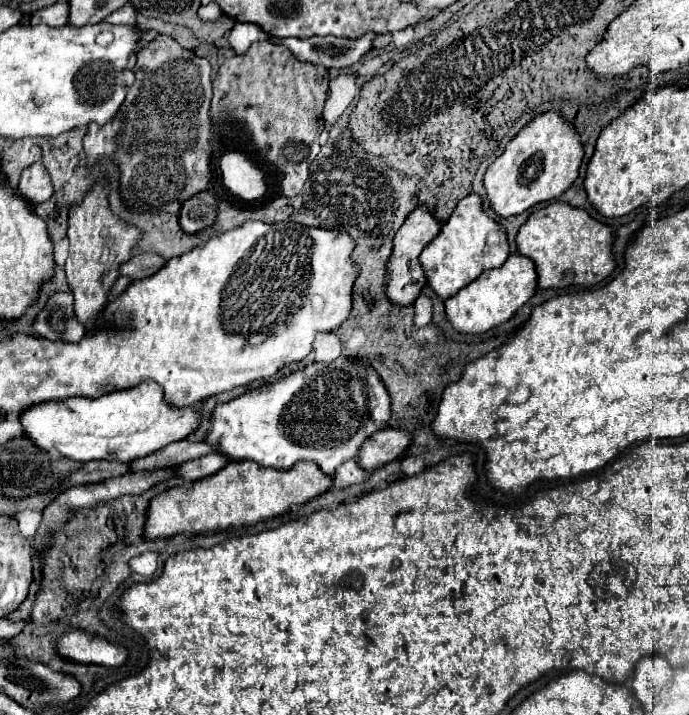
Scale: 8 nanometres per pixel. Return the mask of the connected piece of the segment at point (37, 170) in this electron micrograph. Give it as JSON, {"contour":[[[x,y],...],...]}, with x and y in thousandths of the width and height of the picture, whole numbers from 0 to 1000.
{"contour":[[[42,231],[42,236],[36,236],[36,239],[30,242],[28,267],[30,267],[48,287],[65,284],[65,281],[77,273],[74,248],[71,248],[71,239],[65,236],[65,231]]]}

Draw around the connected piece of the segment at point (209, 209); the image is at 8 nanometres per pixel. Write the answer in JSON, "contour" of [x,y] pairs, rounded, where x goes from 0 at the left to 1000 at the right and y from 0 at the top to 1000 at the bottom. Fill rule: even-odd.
{"contour":[[[295,267],[266,284],[260,312],[269,326],[286,326],[298,317],[306,317],[312,303],[315,303],[315,276],[303,267]]]}

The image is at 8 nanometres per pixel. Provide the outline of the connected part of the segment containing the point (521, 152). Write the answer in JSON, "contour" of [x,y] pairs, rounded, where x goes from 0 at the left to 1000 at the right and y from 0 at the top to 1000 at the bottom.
{"contour":[[[794,155],[774,164],[733,206],[704,242],[704,264],[710,284],[727,303],[742,303],[768,290],[800,281],[823,267],[840,245],[846,203],[835,178],[808,155]]]}

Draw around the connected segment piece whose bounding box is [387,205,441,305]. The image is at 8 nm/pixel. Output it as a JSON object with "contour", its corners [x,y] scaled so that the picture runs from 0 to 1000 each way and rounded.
{"contour":[[[608,287],[588,309],[588,315],[582,315],[582,320],[573,329],[573,345],[570,345],[570,359],[565,362],[562,371],[562,382],[565,382],[565,393],[562,393],[562,407],[565,407],[565,418],[570,424],[579,427],[597,427],[602,424],[602,418],[608,415],[611,404],[620,396],[617,379],[608,368],[608,357],[617,348],[617,343],[623,343],[640,323],[640,309],[617,290]]]}

